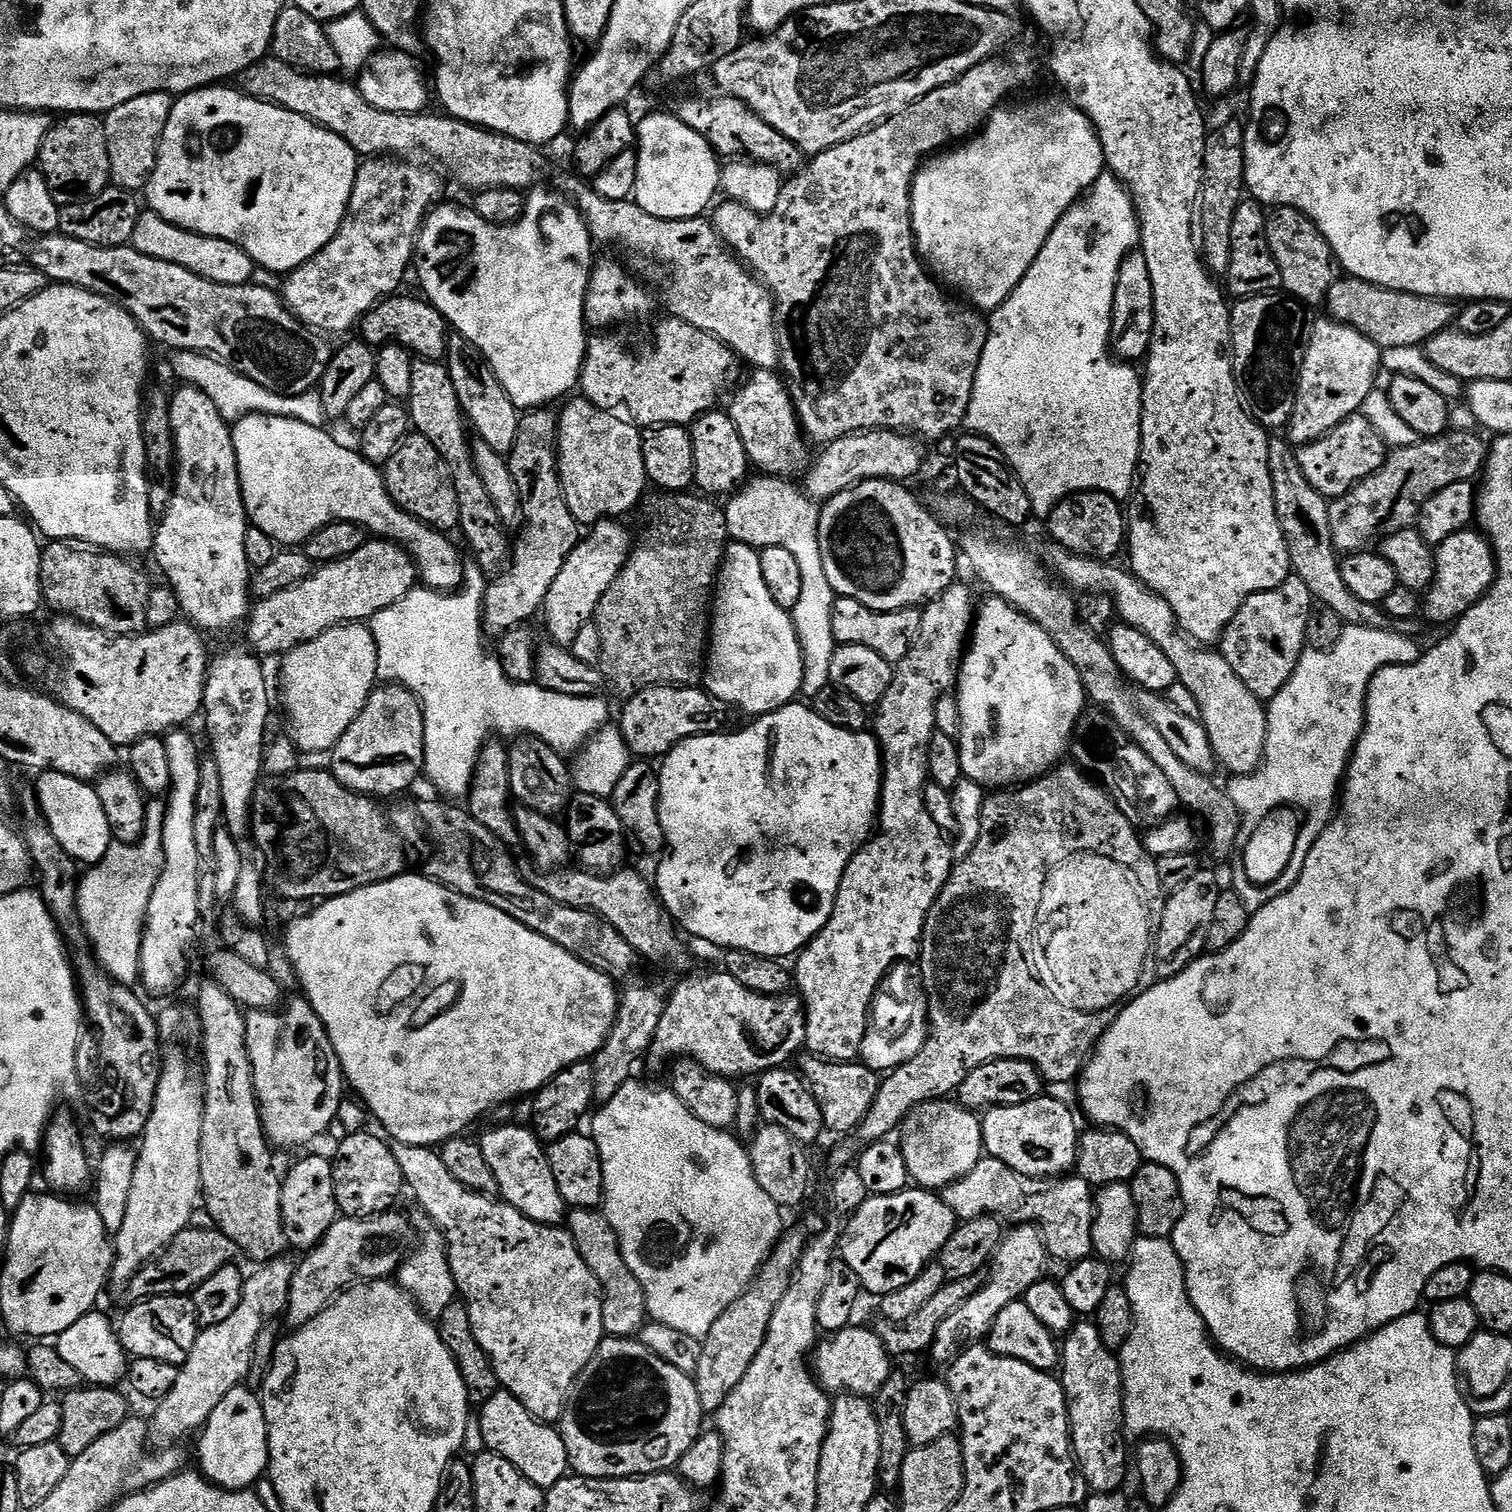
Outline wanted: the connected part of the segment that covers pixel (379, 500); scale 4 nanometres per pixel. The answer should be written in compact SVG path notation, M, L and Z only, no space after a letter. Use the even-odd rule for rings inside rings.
M255 412L235 421L231 430L238 458L240 489L244 495L244 511L248 513L251 527L262 530L262 534L270 534L277 545L303 545L322 526L333 524L335 520L345 520L360 525L373 537L403 546L416 566L423 587L451 592L464 583L465 561L460 560L460 552L448 541L449 537L403 512L390 498L381 469L366 462L355 447L347 448L339 444L328 430L306 426L306 422L298 422L292 416L267 416Z

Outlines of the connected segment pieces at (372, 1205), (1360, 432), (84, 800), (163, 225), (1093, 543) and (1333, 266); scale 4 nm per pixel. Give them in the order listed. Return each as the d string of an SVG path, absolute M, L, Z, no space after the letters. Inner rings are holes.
M363 1130L345 1135L332 1160L336 1201L341 1213L348 1218L389 1211L395 1205L392 1203L399 1198L400 1191L403 1193L406 1188L402 1166L398 1166L398 1158L394 1158L389 1141L379 1140L369 1132Z
M1363 414L1351 416L1332 432L1313 444L1305 444L1297 451L1296 461L1306 474L1306 482L1326 498L1344 496L1354 485L1379 470L1386 459L1386 445Z
M40 772L38 778L40 781L35 781L34 784L36 798L62 850L66 850L66 854L70 854L70 858L76 861L77 865L95 866L99 864L104 855L112 849L114 841L110 822L106 822L106 810L102 802L98 802L95 787L91 783L57 772Z
M151 210L141 211L138 226L134 226L130 247L138 250L138 254L146 254L146 258L174 262L182 266L182 270L190 270L190 274L198 274L198 278L206 278L210 282L238 286L253 279L254 265L246 250L234 246L234 242L180 228L177 224L166 222L157 212Z
M1075 492L1068 496L1046 518L1048 532L1057 549L1073 556L1089 556L1091 560L1111 561L1121 555L1126 544L1126 515L1121 501L1105 492Z
M1276 206L1267 213L1264 233L1274 254L1274 262L1278 262L1283 291L1305 306L1323 305L1328 299L1330 286L1334 286L1338 278L1338 261L1316 223L1297 208Z

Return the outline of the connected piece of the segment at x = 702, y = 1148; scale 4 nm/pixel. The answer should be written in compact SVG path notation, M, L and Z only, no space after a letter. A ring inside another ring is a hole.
M633 1078L624 1083L622 1090L618 1090L618 1094L610 1098L610 1102L599 1105L598 1111L591 1117L593 1120L590 1135L598 1146L604 1175L602 1211L608 1217L610 1226L614 1226L618 1234L618 1242L626 1258L626 1266L630 1266L634 1278L638 1278L642 1286L649 1317L657 1324L674 1326L674 1330L683 1330L686 1334L690 1334L690 1338L703 1341L704 1336L710 1334L710 1326L714 1326L714 1322L718 1322L720 1315L751 1286L764 1263L768 1261L773 1246L780 1241L782 1208L763 1192L762 1186L755 1178L749 1149L731 1131L706 1126L706 1122L698 1122L698 1118L694 1118L694 1114L686 1110L684 1103L671 1090L659 1092L656 1088L647 1088L646 1085L639 1084L638 1080Z

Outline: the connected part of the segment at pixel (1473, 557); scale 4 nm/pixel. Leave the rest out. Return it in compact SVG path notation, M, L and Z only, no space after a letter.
M1476 530L1450 534L1446 542L1435 545L1434 555L1434 576L1422 600L1422 616L1432 624L1448 626L1464 616L1466 610L1474 607L1488 592L1496 577L1496 556L1492 552L1492 545Z

